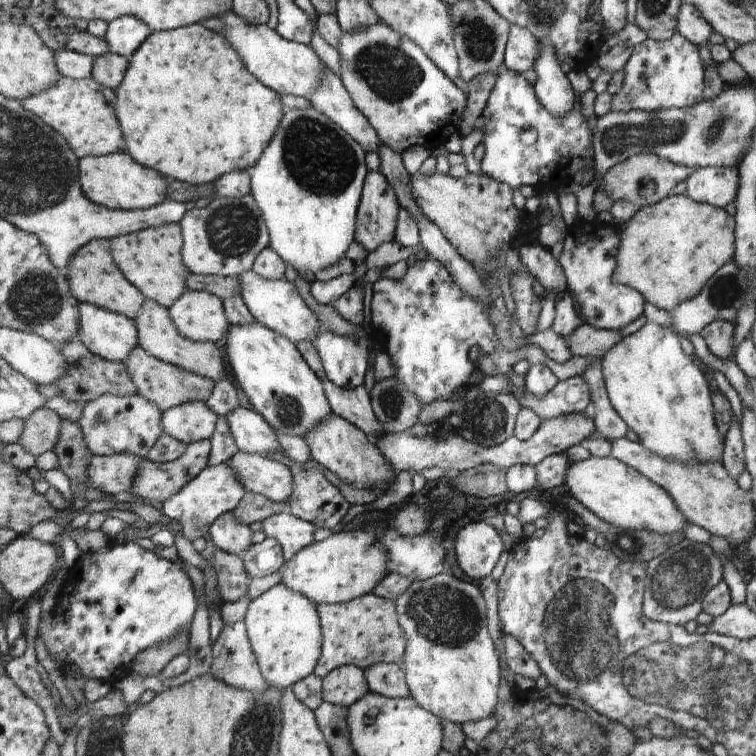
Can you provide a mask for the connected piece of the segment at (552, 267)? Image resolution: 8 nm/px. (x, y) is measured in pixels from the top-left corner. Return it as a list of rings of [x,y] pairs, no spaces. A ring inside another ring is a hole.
[[[540,242],[524,244],[519,250],[521,262],[528,267],[530,274],[538,278],[546,293],[552,290],[567,290],[567,280],[559,262],[554,259],[549,248]]]

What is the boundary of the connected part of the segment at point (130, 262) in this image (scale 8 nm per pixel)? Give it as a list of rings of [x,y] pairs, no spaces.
[[[179,223],[148,227],[112,241],[113,253],[118,266],[130,282],[141,291],[146,299],[161,303],[167,309],[176,304],[188,288],[190,272],[181,259],[182,245],[183,238]]]

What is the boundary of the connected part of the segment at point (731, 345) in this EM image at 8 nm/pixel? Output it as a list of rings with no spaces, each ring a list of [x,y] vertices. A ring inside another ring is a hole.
[[[717,320],[711,322],[699,335],[713,355],[724,360],[732,358],[737,347],[735,324]]]

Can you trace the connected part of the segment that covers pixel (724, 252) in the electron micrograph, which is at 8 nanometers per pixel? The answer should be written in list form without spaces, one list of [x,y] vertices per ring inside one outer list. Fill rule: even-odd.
[[[672,195],[653,205],[637,209],[635,216],[622,225],[622,244],[618,251],[613,280],[641,292],[648,303],[671,313],[681,302],[697,296],[702,285],[736,253],[736,219],[723,208],[699,203],[688,195]]]

